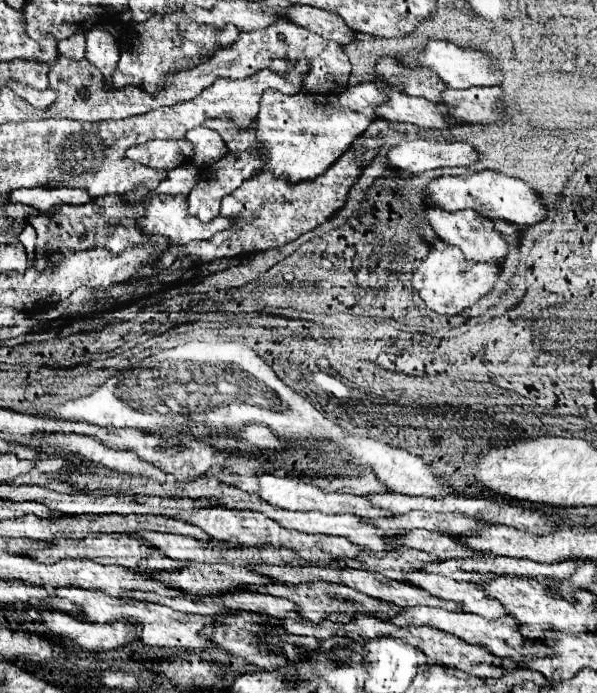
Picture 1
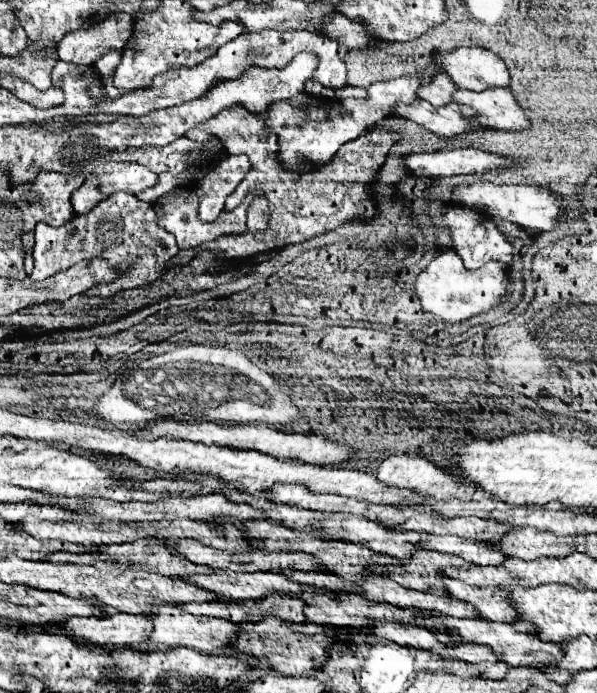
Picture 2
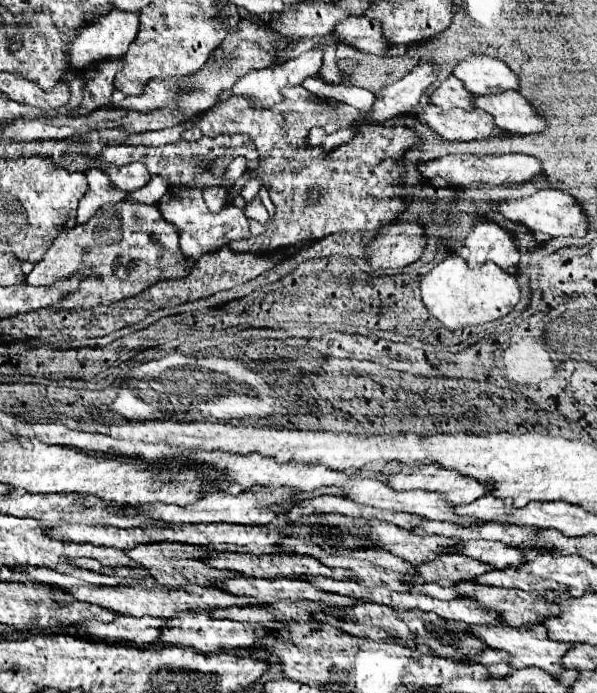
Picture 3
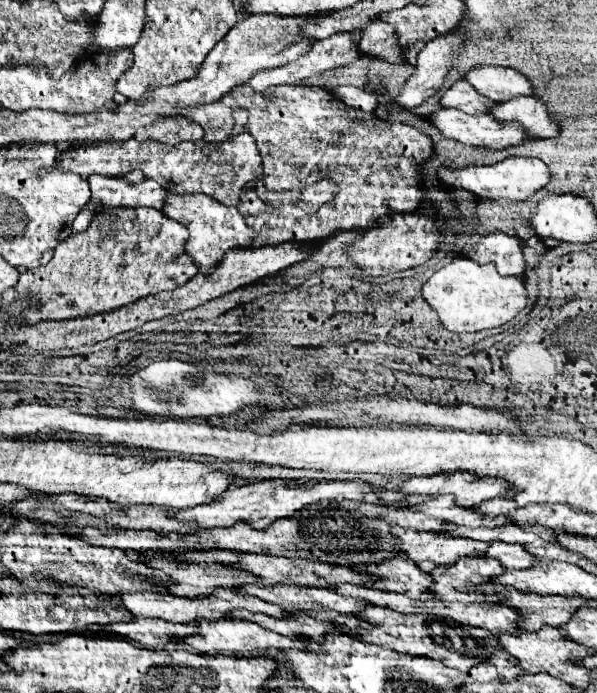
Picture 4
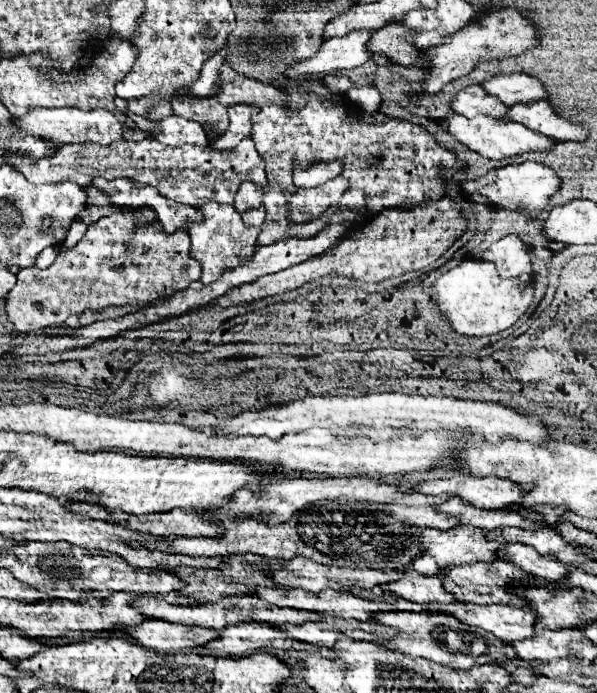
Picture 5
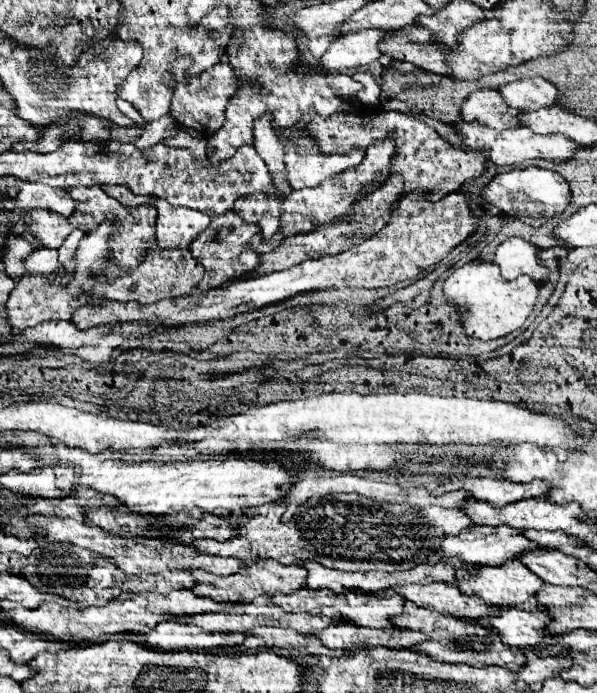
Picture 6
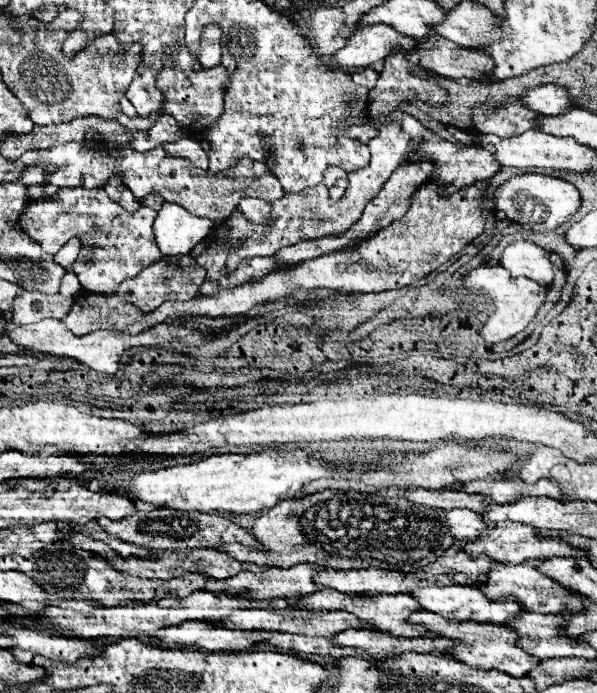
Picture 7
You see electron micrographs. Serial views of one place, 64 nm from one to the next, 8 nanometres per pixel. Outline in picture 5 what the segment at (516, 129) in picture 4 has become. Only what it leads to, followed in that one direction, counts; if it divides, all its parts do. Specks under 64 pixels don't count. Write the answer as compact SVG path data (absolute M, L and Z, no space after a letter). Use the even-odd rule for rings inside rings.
M452 112L448 118L442 120L442 126L464 146L468 146L470 150L480 152L486 158L494 158L494 160L502 160L506 156L516 156L516 154L524 154L530 150L548 150L554 140L542 134L536 134L532 130L528 130L526 126L518 124L518 122L506 122L506 120L496 120L492 116L474 116L474 118L466 118L462 114Z

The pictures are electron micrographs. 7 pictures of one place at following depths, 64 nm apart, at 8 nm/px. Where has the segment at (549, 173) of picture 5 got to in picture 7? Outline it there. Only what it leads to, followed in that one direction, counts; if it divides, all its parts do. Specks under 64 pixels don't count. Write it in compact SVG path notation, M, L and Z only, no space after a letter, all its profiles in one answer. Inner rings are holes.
M524 172L524 174L514 174L502 186L498 186L496 192L492 194L492 202L500 210L504 210L504 214L512 222L518 222L518 224L546 222L546 230L554 230L580 208L580 194L570 182L558 176Z

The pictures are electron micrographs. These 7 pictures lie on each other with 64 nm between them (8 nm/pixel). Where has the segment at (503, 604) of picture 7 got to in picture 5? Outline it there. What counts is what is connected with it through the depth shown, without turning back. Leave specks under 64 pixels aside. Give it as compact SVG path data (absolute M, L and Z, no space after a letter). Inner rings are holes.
M412 564L394 570L400 580L396 582L388 582L384 584L384 588L396 596L402 596L410 602L418 602L418 604L426 604L426 602L456 602L452 600L452 596L448 596L448 592L444 592L440 578L438 576L426 576L420 574L412 568Z

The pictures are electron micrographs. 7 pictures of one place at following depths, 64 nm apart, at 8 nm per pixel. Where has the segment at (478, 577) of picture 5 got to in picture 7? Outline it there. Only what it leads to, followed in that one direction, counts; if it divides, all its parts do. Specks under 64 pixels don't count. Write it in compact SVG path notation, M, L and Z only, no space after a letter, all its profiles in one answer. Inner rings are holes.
M522 562L522 564L514 564L514 566L498 566L490 572L486 582L474 584L474 588L484 592L484 596L490 600L516 598L520 602L520 606L528 612L544 612L544 614L556 612L556 614L560 614L560 612L564 612L564 608L576 608L576 596L570 594L560 584L556 584L554 580L550 580L548 576L536 572L532 562Z

